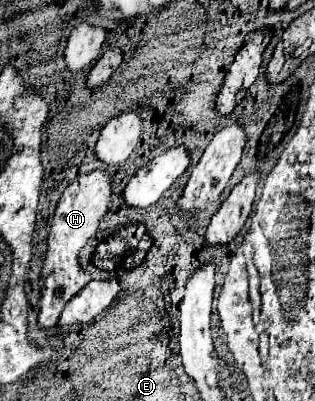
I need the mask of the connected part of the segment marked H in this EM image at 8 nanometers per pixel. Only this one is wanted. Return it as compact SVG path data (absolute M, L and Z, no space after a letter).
M91 172L87 176L79 176L67 190L61 194L59 204L55 208L55 216L51 220L51 230L47 236L47 256L41 270L41 300L37 304L37 324L39 328L53 328L63 312L65 304L87 284L91 276L79 266L79 250L87 244L87 240L97 232L99 218L107 212L111 200L111 184L113 180L105 172Z

